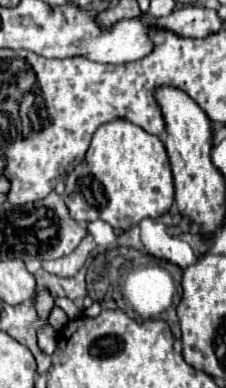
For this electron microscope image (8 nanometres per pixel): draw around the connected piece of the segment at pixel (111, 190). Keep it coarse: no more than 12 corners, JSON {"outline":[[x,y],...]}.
{"outline":[[128,120],[94,132],[62,198],[120,230],[174,204],[164,144]]}

